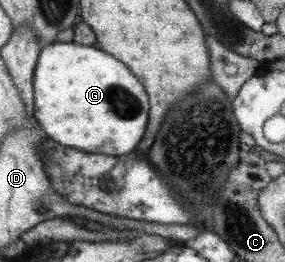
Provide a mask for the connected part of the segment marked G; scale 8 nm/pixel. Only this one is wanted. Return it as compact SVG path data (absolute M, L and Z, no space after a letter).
M54 42L43 46L35 69L35 107L34 114L42 129L48 129L50 139L72 149L84 149L86 153L104 153L104 155L126 155L142 141L147 131L148 95L146 87L132 75L132 71L120 63L116 57L74 43Z

